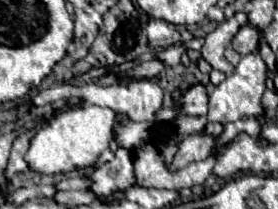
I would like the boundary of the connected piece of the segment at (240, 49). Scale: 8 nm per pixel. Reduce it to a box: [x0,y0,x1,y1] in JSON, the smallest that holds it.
[231,25,259,55]

